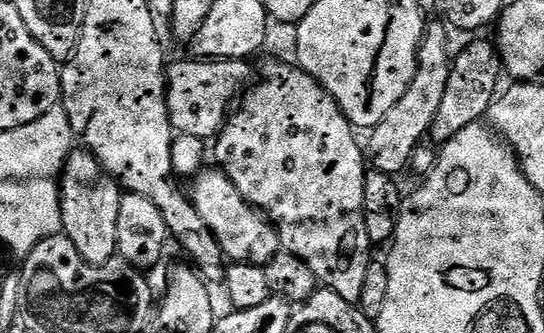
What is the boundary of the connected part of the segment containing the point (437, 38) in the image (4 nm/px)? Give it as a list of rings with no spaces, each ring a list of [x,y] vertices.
[[[443,21],[436,22],[424,31],[424,43],[420,46],[420,59],[414,80],[410,88],[406,88],[406,96],[382,116],[377,126],[372,127],[366,138],[366,162],[371,169],[400,176],[412,165],[412,157],[417,148],[429,137],[434,116],[438,116],[438,108],[442,104],[442,96],[446,96],[446,83],[450,80],[450,72],[454,61],[453,51],[448,51],[449,27]]]

